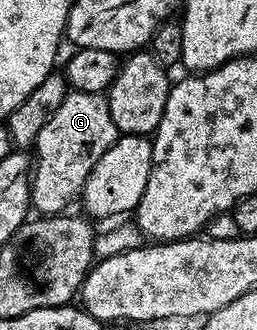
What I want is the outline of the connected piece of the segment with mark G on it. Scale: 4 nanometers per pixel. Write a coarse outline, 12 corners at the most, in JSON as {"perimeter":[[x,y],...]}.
{"perimeter":[[69,91],[34,146],[30,205],[60,215],[118,130],[104,93]]}

